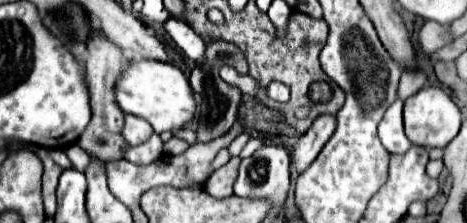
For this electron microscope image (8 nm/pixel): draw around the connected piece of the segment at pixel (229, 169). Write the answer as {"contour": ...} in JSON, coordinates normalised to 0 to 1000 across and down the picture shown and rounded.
{"contour":[[[499,700],[482,744],[460,762],[456,789],[439,825],[439,861],[452,870],[456,888],[486,888],[486,879],[495,879],[512,735],[516,735],[516,709]]]}

